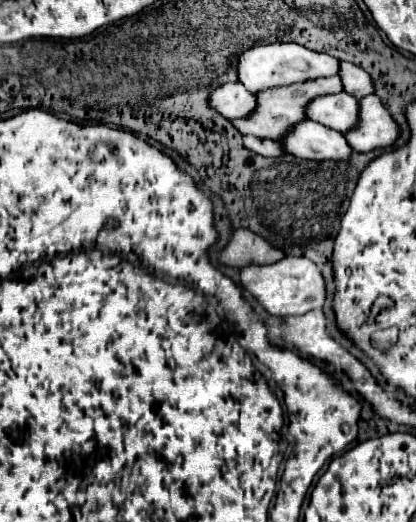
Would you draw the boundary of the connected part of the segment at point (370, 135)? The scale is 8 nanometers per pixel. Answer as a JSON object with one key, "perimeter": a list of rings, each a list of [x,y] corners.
{"perimeter":[[[366,95],[358,101],[358,125],[344,133],[346,143],[354,151],[372,151],[376,147],[392,145],[400,129],[390,119],[386,107],[382,107],[376,95]]]}

